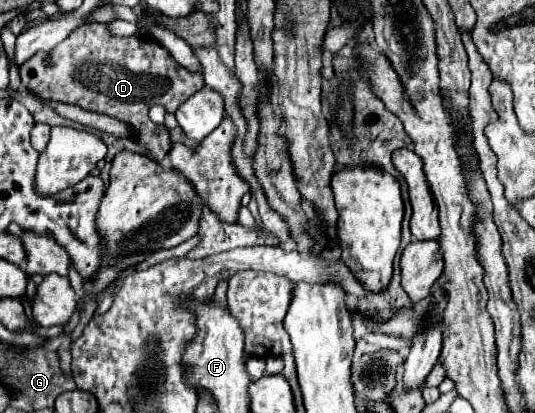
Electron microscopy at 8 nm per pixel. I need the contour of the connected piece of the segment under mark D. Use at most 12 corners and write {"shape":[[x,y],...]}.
{"shape":[[88,23],[20,65],[42,99],[138,129],[156,161],[174,113],[204,87],[164,45]]}

